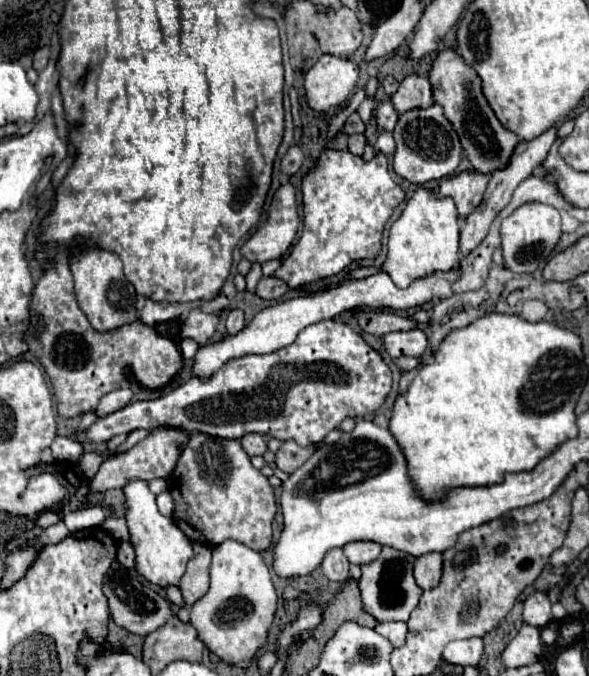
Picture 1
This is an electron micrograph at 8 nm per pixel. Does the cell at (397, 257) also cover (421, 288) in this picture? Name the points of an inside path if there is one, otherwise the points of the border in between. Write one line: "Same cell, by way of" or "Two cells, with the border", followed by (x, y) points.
Two cells, with the border (364, 279), (370, 277), (370, 275), (376, 275), (380, 271), (385, 271), (398, 287), (406, 288), (412, 281), (420, 279), (420, 277), (455, 269)

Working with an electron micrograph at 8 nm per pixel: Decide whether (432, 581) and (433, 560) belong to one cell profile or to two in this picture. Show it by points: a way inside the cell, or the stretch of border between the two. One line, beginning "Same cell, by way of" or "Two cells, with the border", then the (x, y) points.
Same cell, by way of (435, 571)

